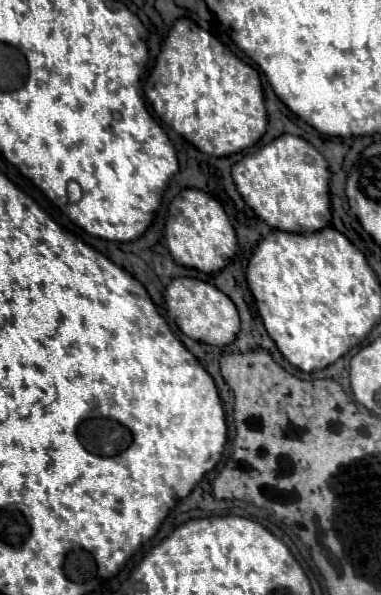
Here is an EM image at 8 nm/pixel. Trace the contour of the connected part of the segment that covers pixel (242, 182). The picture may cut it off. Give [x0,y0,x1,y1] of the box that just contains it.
[232,134,330,234]

